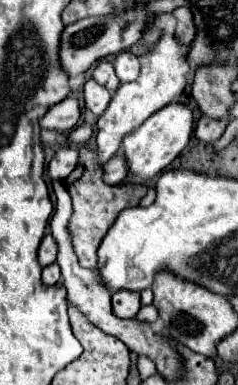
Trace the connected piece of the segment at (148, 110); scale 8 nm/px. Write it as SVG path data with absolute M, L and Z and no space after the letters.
M164 33L160 37L160 41L156 43L156 47L148 53L148 63L142 65L140 77L132 83L122 83L116 93L110 99L108 109L104 111L104 115L98 117L96 123L96 143L98 143L98 157L102 163L110 161L118 149L122 147L122 139L126 135L130 135L132 131L136 131L152 113L156 113L158 109L162 109L164 105L168 105L172 99L176 99L184 87L186 87L186 73L190 71L190 65L186 61L186 57L182 57L182 51L186 47L182 47L174 35Z

